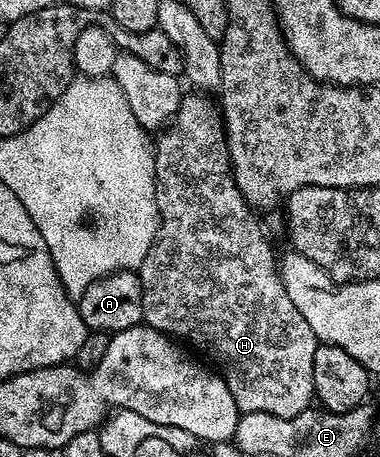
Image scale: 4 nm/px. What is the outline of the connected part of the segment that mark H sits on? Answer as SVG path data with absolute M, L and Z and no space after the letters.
M185 95L181 99L178 110L172 115L171 121L164 125L162 131L154 140L156 150L156 197L158 198L158 210L160 211L160 225L156 231L154 242L138 270L142 282L143 323L147 324L149 328L163 332L165 336L173 337L185 345L193 344L198 351L205 352L213 360L211 363L218 369L219 375L223 376L230 394L234 394L234 402L241 414L261 412L262 414L274 414L278 418L289 420L298 414L309 411L310 405L313 403L312 371L314 370L314 350L318 341L314 330L310 330L306 318L302 318L302 314L298 314L298 306L294 306L294 302L290 302L290 296L286 294L286 290L280 281L280 274L274 256L272 260L272 248L268 245L268 240L264 237L259 222L252 217L255 216L253 209L249 208L234 182L232 163L228 157L228 143L224 137L224 121L219 107L213 101L211 104L208 101L211 99L207 95L192 95L196 96Z

